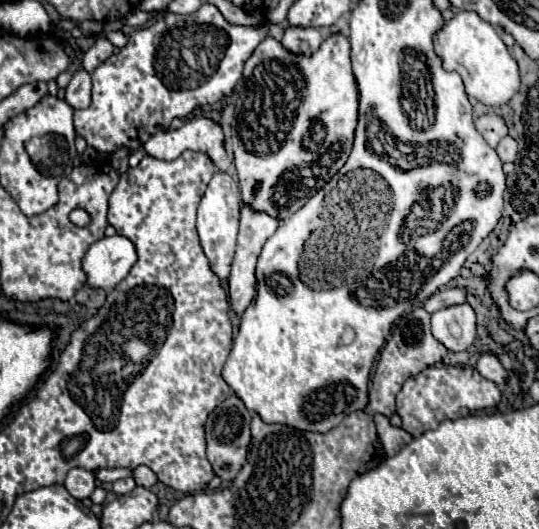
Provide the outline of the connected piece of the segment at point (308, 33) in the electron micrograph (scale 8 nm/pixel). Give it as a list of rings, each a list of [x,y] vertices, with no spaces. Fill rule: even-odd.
[[[287,26],[281,40],[281,44],[295,54],[313,54],[321,42],[323,34],[317,28],[301,28],[301,26]]]

